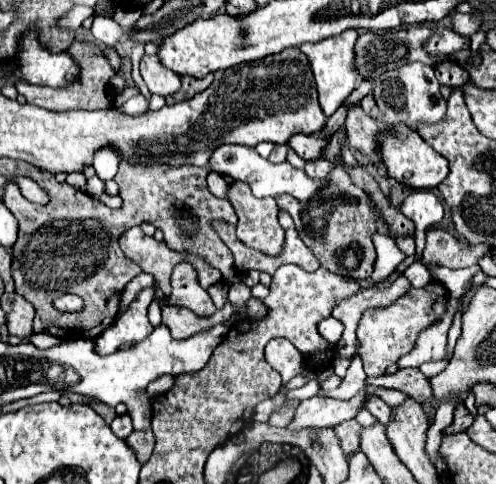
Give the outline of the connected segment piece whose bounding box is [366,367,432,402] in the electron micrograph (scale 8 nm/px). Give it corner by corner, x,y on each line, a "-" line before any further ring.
410,367
400,369
393,374
384,374
380,378
366,378
368,386
382,386
382,388
398,388
399,391
412,396
418,402
424,402
432,396
432,388
419,368

